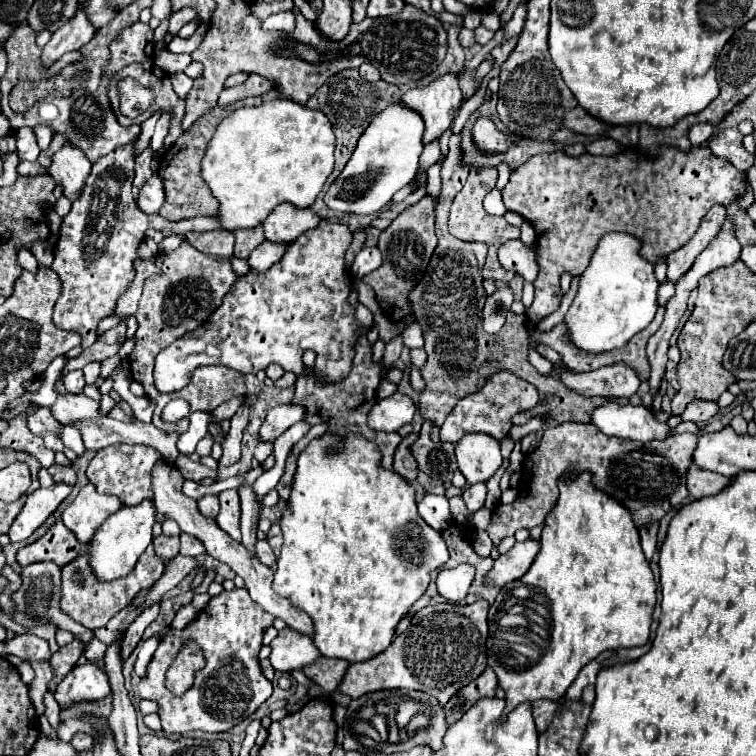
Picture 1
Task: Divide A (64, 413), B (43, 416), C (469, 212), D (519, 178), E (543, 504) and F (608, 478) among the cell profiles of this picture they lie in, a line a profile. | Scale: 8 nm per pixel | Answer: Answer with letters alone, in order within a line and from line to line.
A
B
C
D
E F

